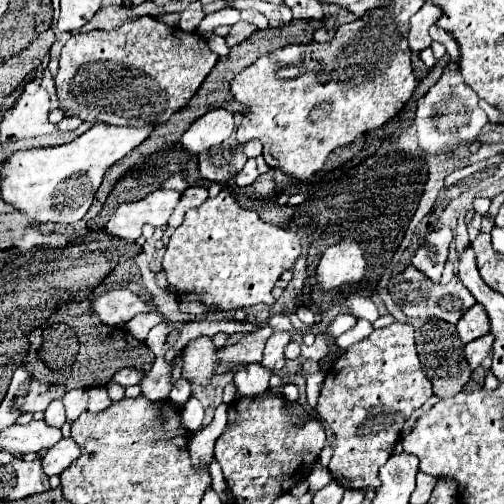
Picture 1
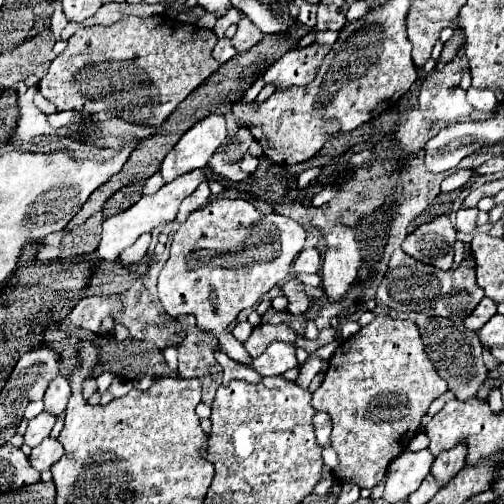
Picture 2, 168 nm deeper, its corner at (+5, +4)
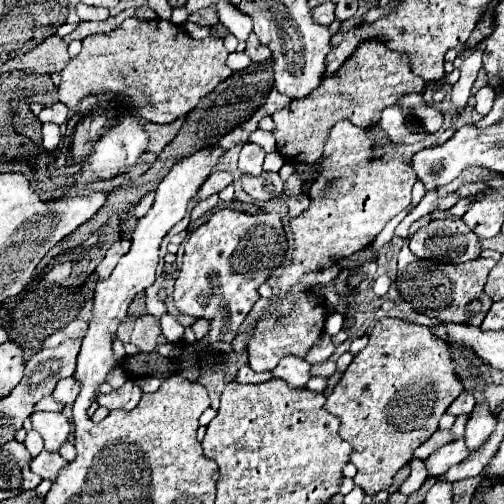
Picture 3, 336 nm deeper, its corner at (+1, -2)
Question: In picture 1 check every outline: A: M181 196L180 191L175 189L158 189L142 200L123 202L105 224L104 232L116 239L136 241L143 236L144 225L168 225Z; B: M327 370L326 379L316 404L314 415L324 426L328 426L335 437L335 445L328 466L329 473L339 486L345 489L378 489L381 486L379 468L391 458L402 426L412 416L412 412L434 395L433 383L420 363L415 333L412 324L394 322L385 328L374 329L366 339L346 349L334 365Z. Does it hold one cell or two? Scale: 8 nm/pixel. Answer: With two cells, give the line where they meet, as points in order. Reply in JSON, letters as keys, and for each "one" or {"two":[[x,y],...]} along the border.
{"A":"one","B":"one"}

